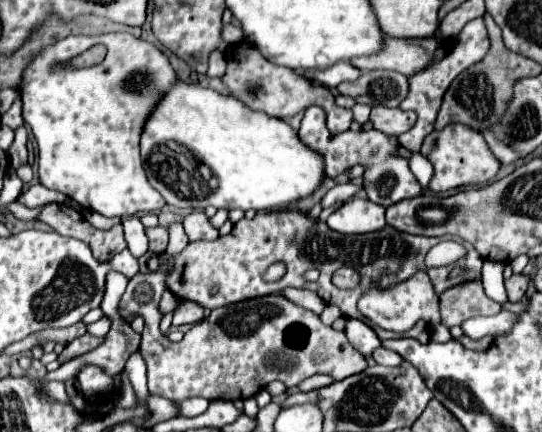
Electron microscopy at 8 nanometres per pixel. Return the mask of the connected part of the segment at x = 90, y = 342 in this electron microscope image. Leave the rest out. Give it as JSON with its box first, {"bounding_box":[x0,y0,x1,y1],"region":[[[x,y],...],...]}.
{"bounding_box":[58,333,102,363],"region":[[[86,333],[86,335],[74,339],[72,343],[68,343],[66,349],[58,355],[58,361],[60,361],[60,363],[66,363],[66,361],[70,361],[70,359],[74,359],[74,357],[80,357],[80,355],[92,351],[98,343],[102,343],[102,339],[92,337],[90,333]]]}

